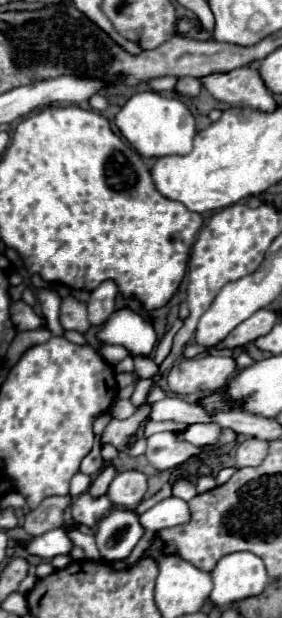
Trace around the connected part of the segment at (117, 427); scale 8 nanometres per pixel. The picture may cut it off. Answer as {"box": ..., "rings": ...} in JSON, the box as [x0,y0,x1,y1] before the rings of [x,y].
{"box":[102,404,150,450],"rings":[[[144,404],[134,416],[130,416],[128,420],[116,420],[112,418],[112,422],[108,424],[108,428],[102,434],[102,442],[116,446],[118,450],[124,450],[128,446],[130,436],[136,434],[136,430],[140,428],[140,424],[144,424],[148,420],[150,414],[150,404]]]}

